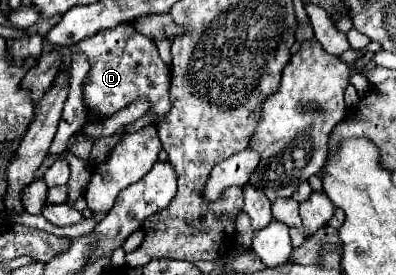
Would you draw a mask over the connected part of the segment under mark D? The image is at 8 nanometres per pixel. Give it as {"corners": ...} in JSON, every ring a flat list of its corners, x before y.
{"corners":[[119,24,117,28,101,30,97,36,81,40,75,46,77,46,77,50,81,50,87,56,87,60,91,64,89,74,87,74,87,82,83,86,83,106,87,112,95,112,95,116,107,118,107,116,113,116,115,112,119,112,121,108,129,106,131,102,145,98,145,100,149,100,147,114,153,114,151,124,159,126,165,120,165,116,169,112,169,66,161,60,153,40,139,34,133,24]]}

